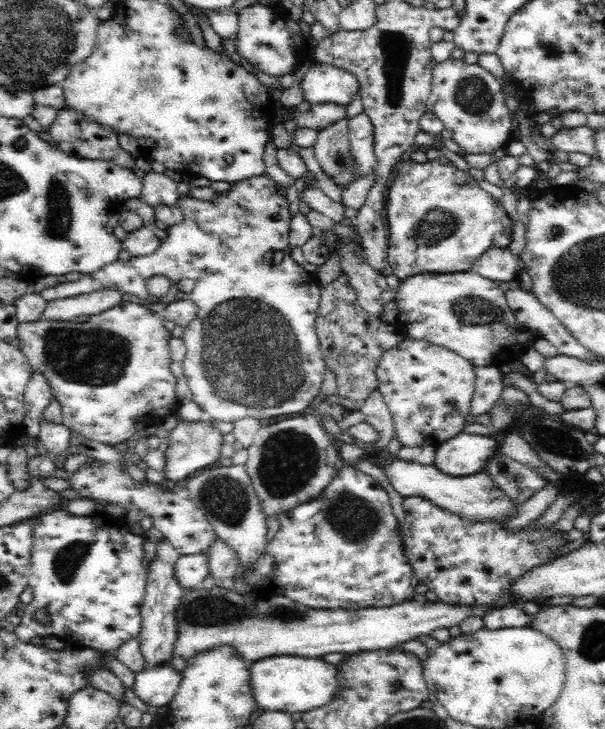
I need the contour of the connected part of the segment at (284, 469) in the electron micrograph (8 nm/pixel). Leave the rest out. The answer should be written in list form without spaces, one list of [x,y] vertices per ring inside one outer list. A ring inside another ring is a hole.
[[[310,414],[288,416],[280,422],[261,427],[255,434],[252,444],[247,448],[248,458],[245,462],[245,469],[264,518],[278,519],[280,514],[286,514],[292,508],[315,500],[323,494],[324,488],[332,482],[336,474],[334,464],[338,460],[338,455],[336,449],[330,445],[331,441],[332,438],[326,433],[322,424]]]

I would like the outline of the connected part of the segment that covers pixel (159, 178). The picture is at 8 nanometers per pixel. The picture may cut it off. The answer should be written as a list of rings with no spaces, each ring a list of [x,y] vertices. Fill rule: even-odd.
[[[148,171],[141,178],[141,193],[139,198],[148,205],[175,206],[179,197],[174,180],[166,177],[164,173]]]

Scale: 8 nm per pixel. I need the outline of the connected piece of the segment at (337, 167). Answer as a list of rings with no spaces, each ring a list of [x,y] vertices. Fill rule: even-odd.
[[[340,119],[321,130],[311,146],[320,170],[332,180],[332,184],[343,189],[358,178],[358,167],[350,149],[348,134],[347,121]]]

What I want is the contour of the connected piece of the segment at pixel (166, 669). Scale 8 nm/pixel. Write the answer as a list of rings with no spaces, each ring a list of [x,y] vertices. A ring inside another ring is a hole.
[[[160,664],[135,673],[131,689],[136,698],[150,708],[169,707],[180,679],[180,673],[168,664]]]

